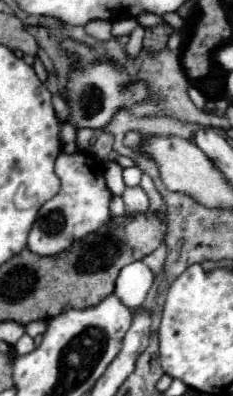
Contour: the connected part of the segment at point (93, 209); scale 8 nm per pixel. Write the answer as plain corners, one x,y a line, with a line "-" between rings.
85,151
59,153
55,161
55,173
61,179
61,191
39,209
39,217
33,223
33,229
27,241
27,247
33,253
57,255
65,251
73,241
85,237
87,233
97,231
101,225
105,225
111,219
109,215
111,191
105,185
103,169
105,165
97,161
91,153
85,153

